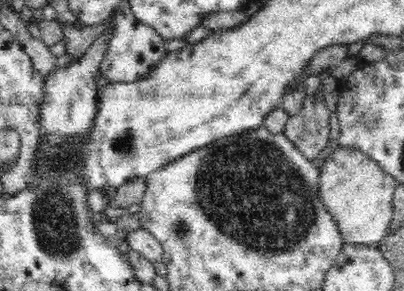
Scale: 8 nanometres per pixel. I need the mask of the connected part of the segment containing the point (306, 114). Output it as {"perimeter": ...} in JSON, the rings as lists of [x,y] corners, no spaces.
{"perimeter":[[[321,91],[314,95],[307,95],[304,98],[303,108],[297,114],[290,115],[289,122],[285,126],[285,137],[303,152],[305,159],[309,161],[316,159],[330,142],[329,116],[331,116],[331,111],[325,105]]]}

